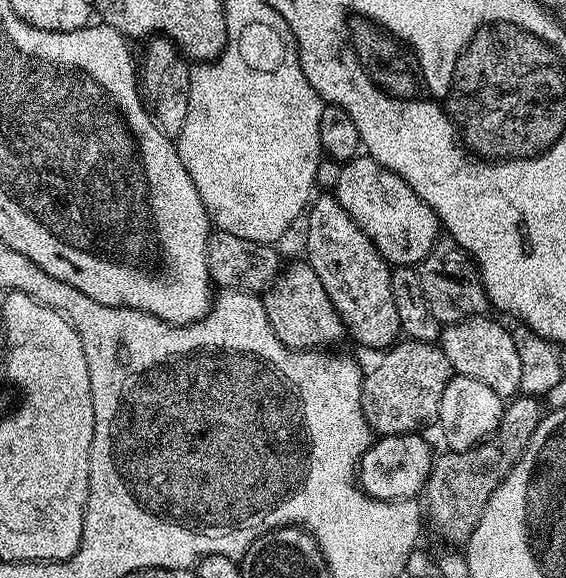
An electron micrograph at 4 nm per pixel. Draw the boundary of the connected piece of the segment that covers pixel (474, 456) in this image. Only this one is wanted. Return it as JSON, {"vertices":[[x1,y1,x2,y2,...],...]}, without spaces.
{"vertices":[[517,395,505,407,504,417,487,440,476,444,470,450,445,451,444,456,437,455,433,459,422,500,426,505,427,523,429,520,436,527,437,534,448,543,448,546,463,545,474,534,494,490,498,490,506,474,510,474,512,467,519,462,534,430,538,430,541,415,542,404,537,397]]}

